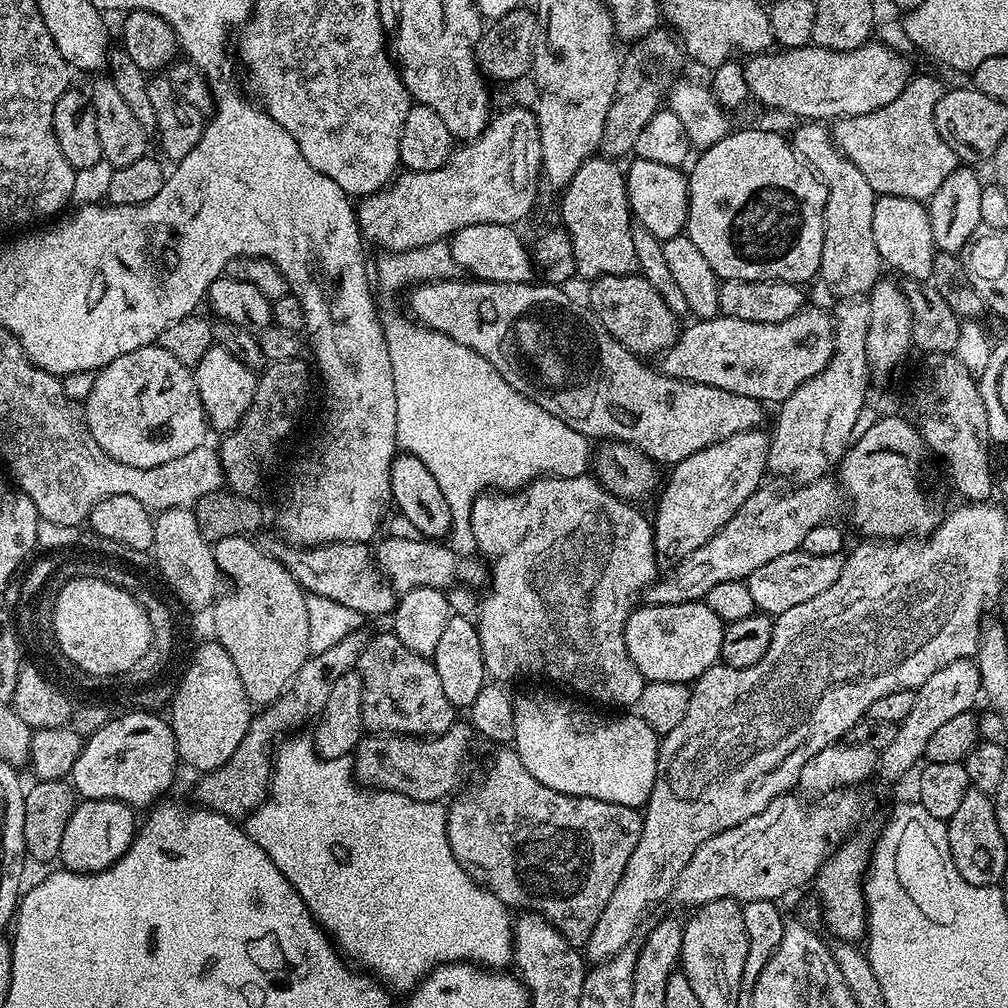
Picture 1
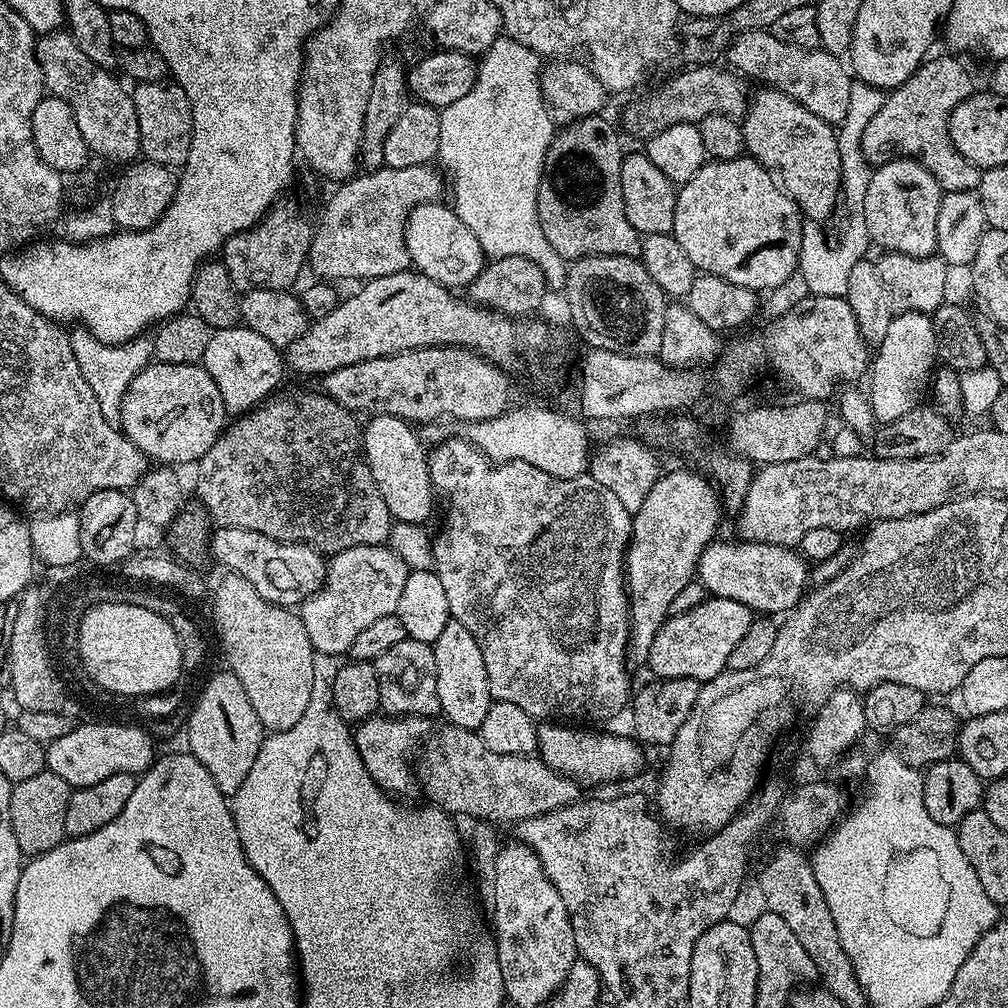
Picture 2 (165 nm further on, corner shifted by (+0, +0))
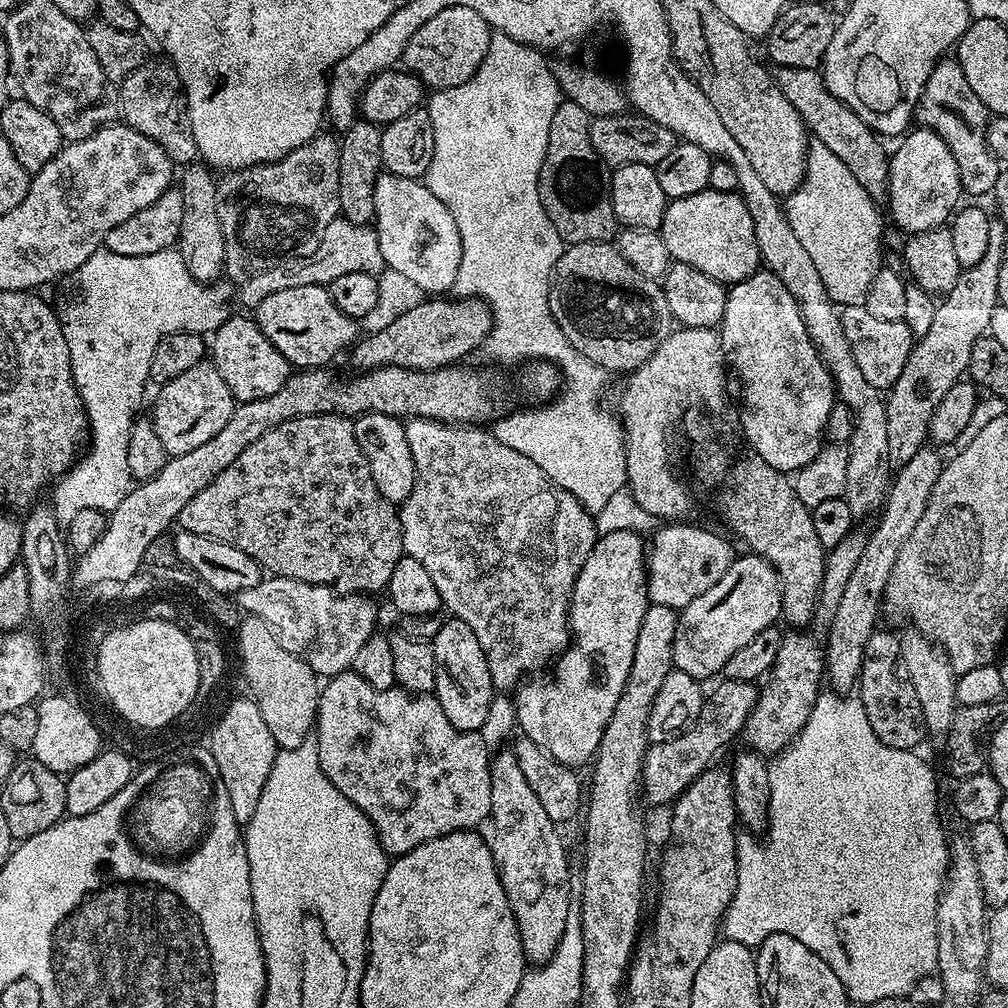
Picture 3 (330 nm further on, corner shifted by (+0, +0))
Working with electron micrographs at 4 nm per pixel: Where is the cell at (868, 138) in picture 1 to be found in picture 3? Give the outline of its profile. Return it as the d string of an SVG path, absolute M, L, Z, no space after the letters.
M944 58L936 63L926 86L916 104L914 120L921 128L934 130L938 138L946 142L958 162L960 186L972 196L988 196L998 182L1002 164L989 150L986 142L986 130L990 113L982 100L974 94L973 87L966 82L962 66L956 58Z

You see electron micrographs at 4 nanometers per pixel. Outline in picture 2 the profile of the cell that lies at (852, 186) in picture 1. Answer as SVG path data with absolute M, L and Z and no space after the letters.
M765 87L751 97L748 111L742 117L744 129L744 147L747 155L757 160L763 168L778 177L779 183L785 192L791 196L793 202L800 208L801 213L809 221L831 221L842 199L840 194L840 151L836 141L837 129L826 123L822 118L810 114L794 98L790 98L785 92L777 92L776 89Z

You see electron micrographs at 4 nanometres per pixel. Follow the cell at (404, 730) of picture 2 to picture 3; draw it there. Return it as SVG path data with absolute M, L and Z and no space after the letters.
M351 670L340 672L321 687L320 704L316 708L314 747L318 750L316 763L322 766L326 778L330 778L330 782L334 782L334 786L338 786L338 790L342 790L342 794L346 794L346 798L350 798L350 802L354 802L354 806L358 806L358 810L362 810L362 814L370 818L376 836L380 839L380 844L389 857L395 858L406 854L414 850L414 846L422 846L422 842L430 842L430 838L442 838L451 832L479 829L481 827L479 824L483 820L485 823L491 817L490 766L492 761L490 752L479 732L463 732L452 725L450 718L446 718L446 710L442 710L434 694L405 692L399 686L386 690L374 690L374 686L370 686L370 682L363 680L357 672Z

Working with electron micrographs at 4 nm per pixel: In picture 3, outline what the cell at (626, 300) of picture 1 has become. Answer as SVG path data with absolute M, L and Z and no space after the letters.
M602 240L578 242L565 247L552 271L550 314L554 314L554 322L558 322L570 346L609 374L631 374L641 368L674 330L663 287L657 281L646 278L646 274L638 274L638 270L626 262L615 243Z

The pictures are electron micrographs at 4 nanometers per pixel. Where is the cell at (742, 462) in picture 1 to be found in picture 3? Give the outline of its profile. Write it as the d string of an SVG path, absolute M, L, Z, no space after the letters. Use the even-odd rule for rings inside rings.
M624 528L618 529L617 532L608 532L605 534L605 536L603 533L603 535L601 535L599 539L597 539L597 542L594 545L594 547L592 547L592 549L590 550L590 554L586 558L586 562L582 562L582 570L578 574L578 578L576 579L576 582L574 584L574 590L572 591L572 601L568 603L568 627L570 629L570 643L568 647L565 648L564 651L560 653L558 659L555 661L554 669L556 668L556 673L554 673L553 676L549 678L549 680L536 680L540 678L525 679L523 683L521 683L519 687L515 689L515 692L514 692L514 701L515 701L515 706L516 706L516 723L518 725L519 731L520 730L524 731L521 733L523 733L523 735L527 738L527 740L529 740L530 742L534 742L538 746L542 746L542 750L546 750L546 754L550 754L550 758L554 758L556 761L558 761L558 763L565 764L565 766L567 766L568 768L576 770L576 769L579 769L578 767L579 764L584 764L587 762L587 760L589 763L589 761L591 761L593 757L595 757L596 751L598 750L598 746L602 742L602 734L606 730L606 726L608 725L608 723L610 722L610 718L614 714L614 706L618 706L618 698L622 698L622 686L626 686L626 678L630 678L630 666L634 666L634 646L638 642L638 630L642 626L642 618L646 614L646 610L648 609L649 603L650 601L648 599L648 565L646 563L645 537L643 540L643 538L640 537L638 533L627 532L627 530ZM591 660L592 660L592 668L594 671L596 671L596 684L588 684L588 663L590 663Z

